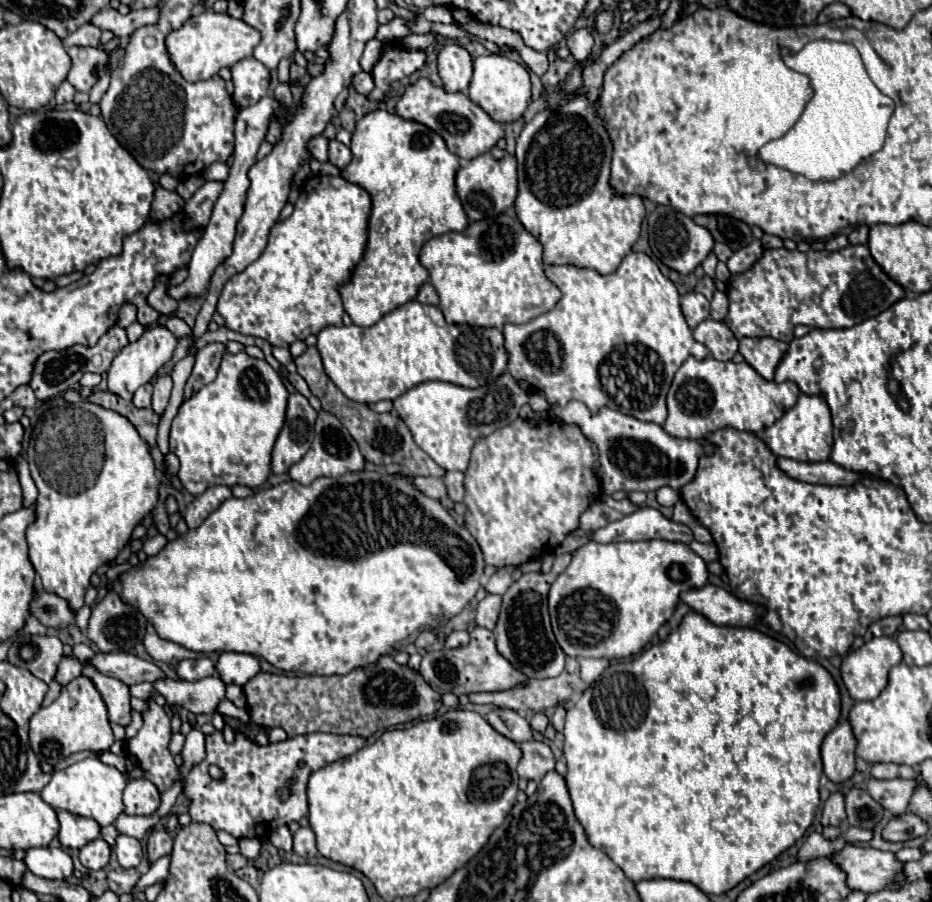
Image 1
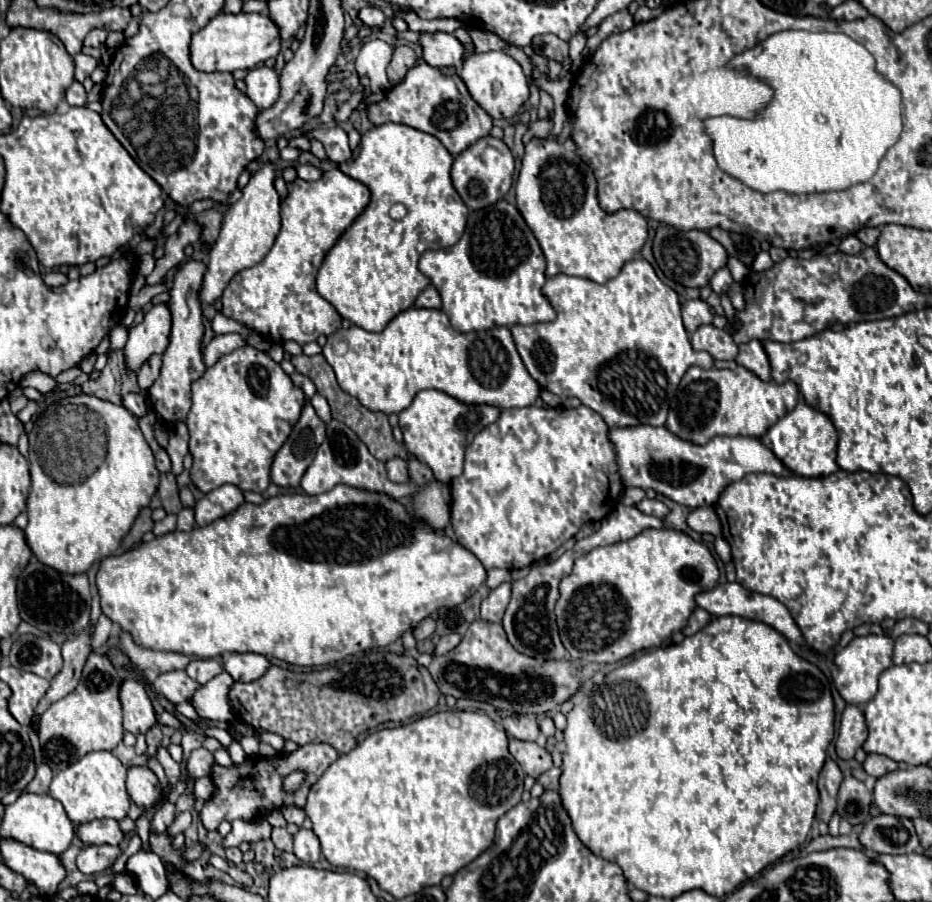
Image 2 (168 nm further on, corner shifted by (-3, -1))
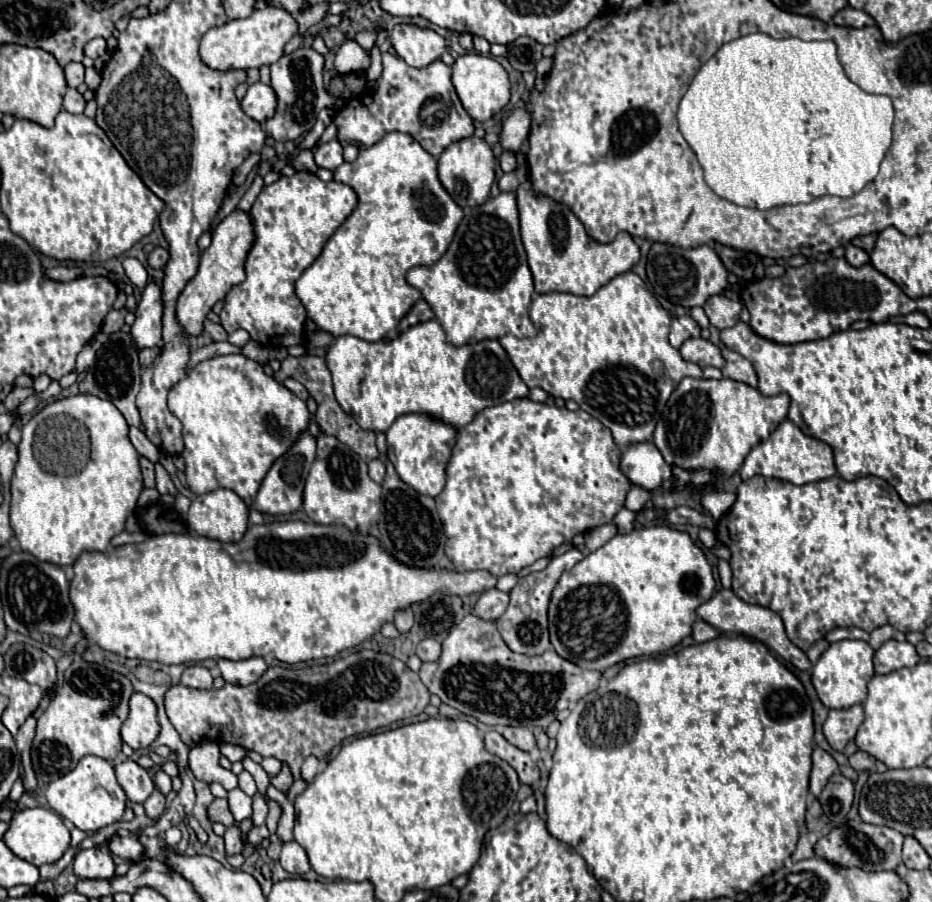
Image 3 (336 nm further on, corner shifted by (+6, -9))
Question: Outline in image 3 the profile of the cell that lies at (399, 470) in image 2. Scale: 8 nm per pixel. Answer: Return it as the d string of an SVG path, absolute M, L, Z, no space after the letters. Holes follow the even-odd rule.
M374 459L374 461L368 463L368 473L370 473L370 477L372 477L376 483L382 483L382 481L384 481L386 467L384 467L384 463L382 463L380 459Z

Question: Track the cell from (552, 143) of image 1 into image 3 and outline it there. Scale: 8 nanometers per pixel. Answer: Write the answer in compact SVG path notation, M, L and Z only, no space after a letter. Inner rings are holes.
M524 181L516 193L522 243L528 255L536 293L572 293L592 297L610 279L630 271L638 263L640 249L628 233L618 233L612 243L602 245L586 235L582 223L568 207L548 197L538 197L532 191L530 181Z

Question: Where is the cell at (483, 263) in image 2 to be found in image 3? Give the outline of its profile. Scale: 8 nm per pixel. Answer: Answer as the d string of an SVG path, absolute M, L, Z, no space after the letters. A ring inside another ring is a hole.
M516 191L500 193L476 209L466 209L454 241L442 259L430 267L410 269L406 281L422 293L422 299L446 331L448 343L456 347L470 343L470 339L484 341L500 339L502 335L534 337L538 329L528 315L534 285L520 241Z

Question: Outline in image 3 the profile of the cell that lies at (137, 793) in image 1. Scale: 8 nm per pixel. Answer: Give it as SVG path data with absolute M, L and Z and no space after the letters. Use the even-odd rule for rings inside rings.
M120 759L120 761L114 763L114 771L116 771L118 783L122 785L122 789L126 791L130 801L144 803L150 797L150 793L154 789L152 777L136 761Z

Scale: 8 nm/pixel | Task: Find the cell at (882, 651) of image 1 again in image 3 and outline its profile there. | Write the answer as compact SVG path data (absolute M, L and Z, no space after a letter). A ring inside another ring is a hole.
M844 639L828 645L828 649L820 655L820 659L812 667L812 685L824 707L848 709L866 699L866 685L874 675L872 657L874 657L874 649L866 641Z

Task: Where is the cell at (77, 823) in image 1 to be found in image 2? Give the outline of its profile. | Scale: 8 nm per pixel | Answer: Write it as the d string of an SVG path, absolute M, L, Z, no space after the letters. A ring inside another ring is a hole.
M89 821L75 825L75 835L85 843L85 845L119 845L123 841L123 833L117 825L117 821Z

